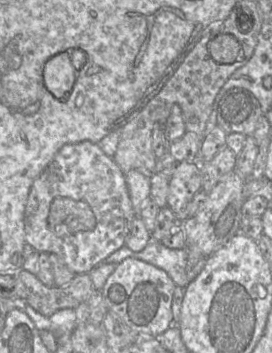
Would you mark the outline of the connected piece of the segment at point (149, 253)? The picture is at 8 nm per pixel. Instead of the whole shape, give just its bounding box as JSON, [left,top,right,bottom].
[102,238,188,288]

